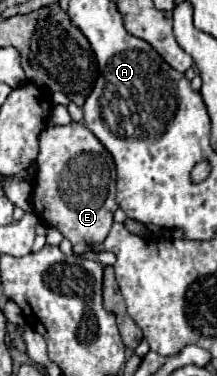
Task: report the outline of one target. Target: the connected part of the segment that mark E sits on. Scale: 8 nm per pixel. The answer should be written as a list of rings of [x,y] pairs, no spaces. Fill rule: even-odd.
[[[68,123],[68,125],[48,125],[40,135],[40,151],[36,157],[38,171],[32,187],[32,211],[38,219],[42,219],[48,227],[58,229],[70,243],[74,255],[84,255],[94,251],[96,245],[102,243],[112,227],[112,215],[118,209],[116,203],[116,171],[112,155],[98,143],[94,133],[84,123]]]

